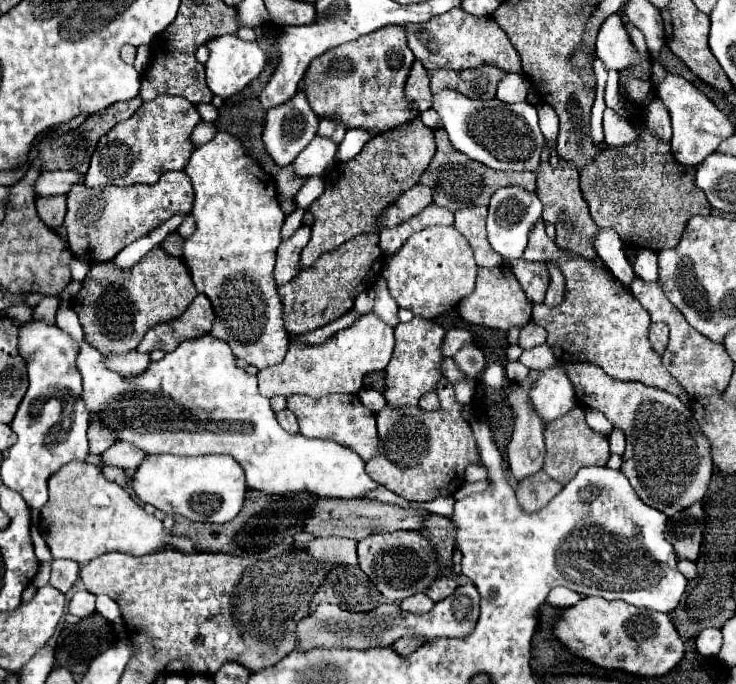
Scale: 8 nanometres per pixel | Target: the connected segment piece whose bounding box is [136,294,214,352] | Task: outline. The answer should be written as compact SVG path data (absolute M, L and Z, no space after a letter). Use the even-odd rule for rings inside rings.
M198 294L182 316L178 316L176 320L152 326L144 334L136 350L138 352L152 352L152 350L172 352L184 340L192 340L192 338L208 334L212 328L212 320L214 320L214 312L212 312L210 300L204 294Z

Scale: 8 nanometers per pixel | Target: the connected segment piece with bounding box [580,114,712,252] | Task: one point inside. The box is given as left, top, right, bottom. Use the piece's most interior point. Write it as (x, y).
(640, 189)

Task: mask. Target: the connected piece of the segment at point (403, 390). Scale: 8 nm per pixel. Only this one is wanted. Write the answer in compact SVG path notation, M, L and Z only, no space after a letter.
M414 316L410 322L396 326L396 346L394 346L394 356L386 366L386 392L384 392L390 408L416 406L424 392L436 390L440 380L438 364L442 360L440 344L444 334L446 332L442 326L420 316Z

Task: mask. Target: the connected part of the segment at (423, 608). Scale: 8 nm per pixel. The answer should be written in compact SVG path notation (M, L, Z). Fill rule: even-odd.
M416 594L412 598L406 598L400 602L400 608L406 612L414 612L414 614L426 614L430 612L434 606L434 600L426 594Z

